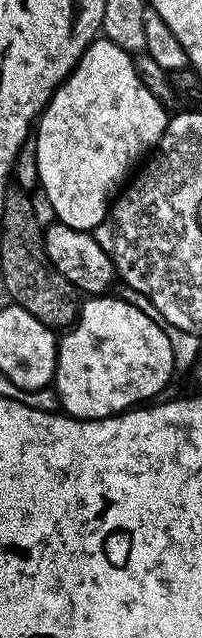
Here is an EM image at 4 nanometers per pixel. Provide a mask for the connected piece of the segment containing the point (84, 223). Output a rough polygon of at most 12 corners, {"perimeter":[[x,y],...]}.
{"perimeter":[[93,41],[34,125],[55,220],[96,230],[165,105]]}

